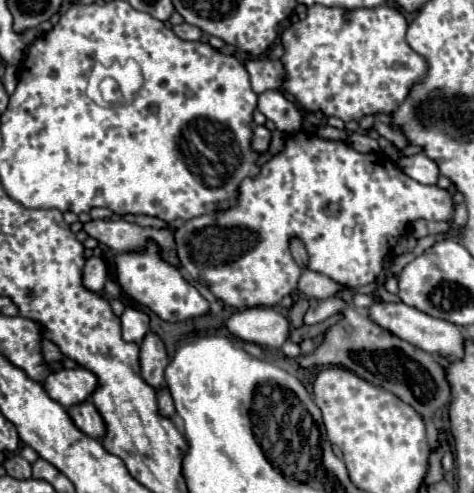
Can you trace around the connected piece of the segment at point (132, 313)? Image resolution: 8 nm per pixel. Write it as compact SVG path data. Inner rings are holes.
M126 308L120 322L122 322L122 336L126 342L140 344L150 330L148 328L148 316L136 308Z

